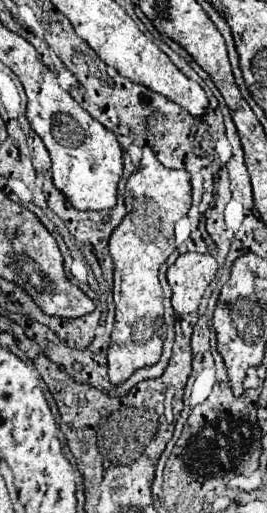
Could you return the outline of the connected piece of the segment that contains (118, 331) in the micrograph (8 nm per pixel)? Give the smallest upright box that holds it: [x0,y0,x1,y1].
[108,146,192,386]

